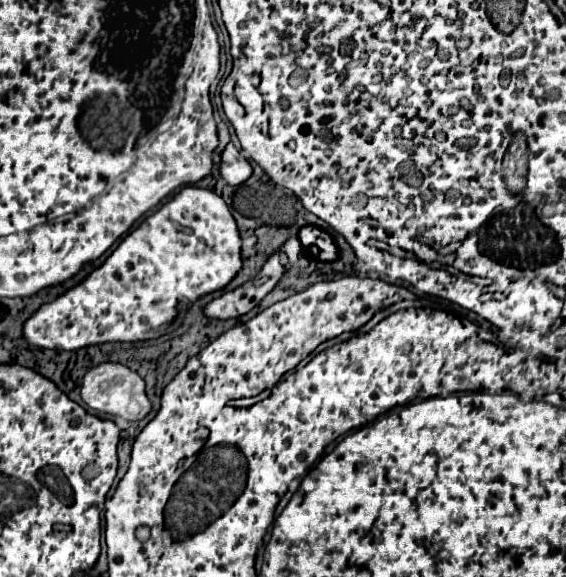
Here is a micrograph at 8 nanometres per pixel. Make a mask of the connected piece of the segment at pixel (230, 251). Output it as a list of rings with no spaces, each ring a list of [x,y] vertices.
[[[184,187],[158,211],[144,219],[104,261],[102,267],[94,269],[80,285],[60,295],[56,301],[42,305],[24,327],[28,343],[44,349],[66,349],[76,351],[90,345],[120,341],[148,341],[166,335],[168,325],[178,315],[178,303],[182,299],[198,301],[200,297],[224,289],[240,271],[240,233],[236,221],[222,197],[208,189]]]

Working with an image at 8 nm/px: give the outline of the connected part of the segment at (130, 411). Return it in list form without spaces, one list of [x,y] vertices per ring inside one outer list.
[[[102,363],[84,375],[82,401],[94,411],[118,415],[126,421],[140,421],[152,411],[152,403],[146,397],[144,387],[146,387],[144,379],[136,371],[132,371],[120,363]]]

